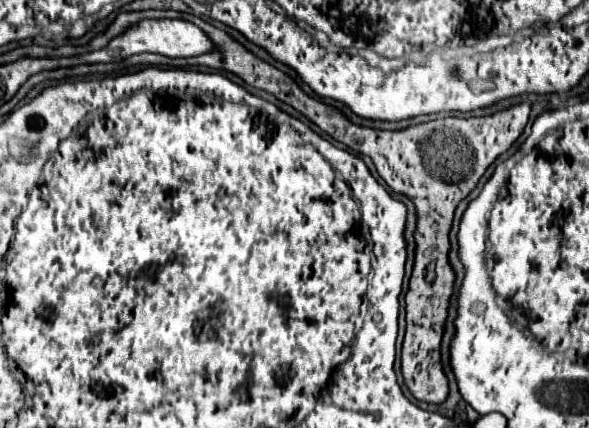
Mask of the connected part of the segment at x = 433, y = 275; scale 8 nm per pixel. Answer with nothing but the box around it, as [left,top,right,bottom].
[194,42,530,404]

